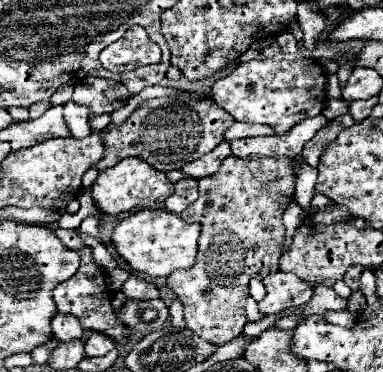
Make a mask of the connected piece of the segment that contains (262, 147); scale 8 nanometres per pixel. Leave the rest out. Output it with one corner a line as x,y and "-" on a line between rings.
324,115
300,121
284,135
272,137
252,137
252,139
234,139
230,141
232,155
242,159
260,159
260,157
296,157
300,155
302,147
314,137
314,133
324,127
328,119

